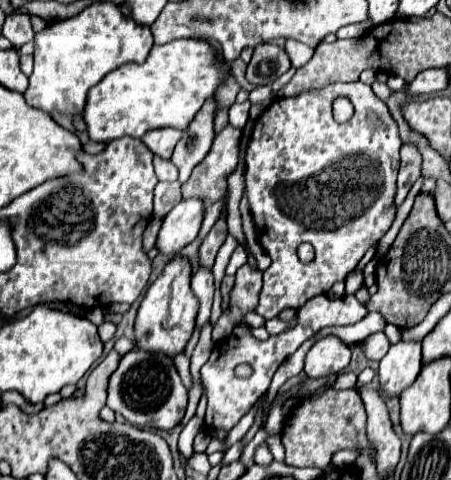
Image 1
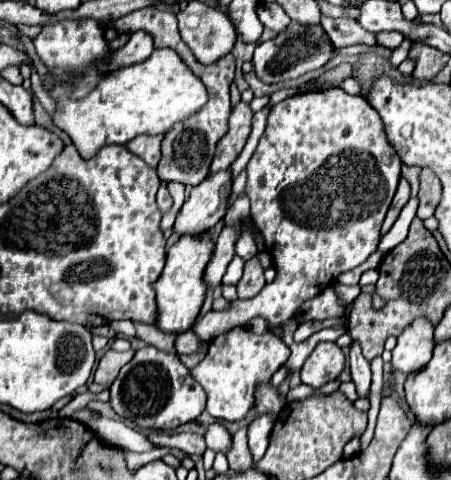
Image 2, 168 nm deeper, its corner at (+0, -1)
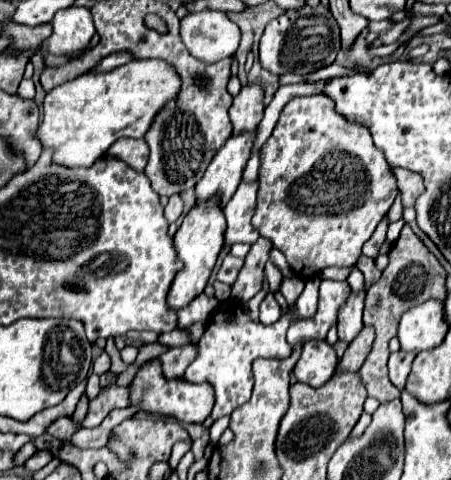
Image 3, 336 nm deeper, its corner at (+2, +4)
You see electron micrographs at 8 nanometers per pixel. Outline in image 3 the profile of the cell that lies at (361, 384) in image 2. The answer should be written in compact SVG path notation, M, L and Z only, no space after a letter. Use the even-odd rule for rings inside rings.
M366 288L360 292L350 292L348 300L338 310L338 338L344 342L352 342L362 330L362 310L364 310Z

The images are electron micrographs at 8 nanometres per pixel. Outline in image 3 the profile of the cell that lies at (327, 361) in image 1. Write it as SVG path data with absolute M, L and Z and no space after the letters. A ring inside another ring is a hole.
M308 340L302 346L302 356L294 366L294 376L312 388L320 388L330 380L338 364L334 348L324 340Z

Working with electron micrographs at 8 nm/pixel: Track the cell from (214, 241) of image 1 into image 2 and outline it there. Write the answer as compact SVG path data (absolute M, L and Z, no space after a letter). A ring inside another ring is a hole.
M242 171L242 173L234 179L234 183L232 183L232 193L230 193L230 199L228 199L228 207L226 207L226 209L230 209L230 207L234 205L234 201L238 199L238 195L242 195L244 185L246 185L246 173Z

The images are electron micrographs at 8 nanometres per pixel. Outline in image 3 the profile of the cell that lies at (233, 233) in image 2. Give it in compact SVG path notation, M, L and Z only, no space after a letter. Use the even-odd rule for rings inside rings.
M242 182L230 202L224 206L224 216L228 220L226 246L232 246L234 242L254 244L258 240L260 234L250 222L256 208L256 192L258 182Z

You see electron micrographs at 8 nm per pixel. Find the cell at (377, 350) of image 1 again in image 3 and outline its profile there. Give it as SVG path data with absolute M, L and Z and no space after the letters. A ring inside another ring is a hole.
M394 352L391 353L388 359L388 370L390 370L390 382L403 390L405 388L404 384L406 384L406 378L408 378L408 374L410 374L410 368L412 368L412 360L416 358L416 354L414 352Z

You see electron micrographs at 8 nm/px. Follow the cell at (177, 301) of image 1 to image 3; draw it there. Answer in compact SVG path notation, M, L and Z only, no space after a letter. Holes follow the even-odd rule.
M212 196L206 202L196 204L186 216L182 226L178 228L174 236L174 246L178 250L178 258L182 260L182 270L176 274L170 294L168 294L168 306L174 310L180 310L188 306L206 286L210 272L216 264L216 258L224 246L224 232L226 232L226 220L220 206L220 196Z

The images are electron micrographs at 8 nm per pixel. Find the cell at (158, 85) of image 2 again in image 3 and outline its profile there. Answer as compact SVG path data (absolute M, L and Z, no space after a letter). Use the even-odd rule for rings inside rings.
M130 60L128 64L114 68L112 72L88 72L78 76L72 82L66 82L52 92L46 94L44 100L44 116L42 124L36 130L36 138L40 140L42 148L52 148L52 164L60 164L66 168L78 166L92 166L118 138L142 138L152 124L152 116L180 90L180 80L176 72L172 72L170 64L164 60Z

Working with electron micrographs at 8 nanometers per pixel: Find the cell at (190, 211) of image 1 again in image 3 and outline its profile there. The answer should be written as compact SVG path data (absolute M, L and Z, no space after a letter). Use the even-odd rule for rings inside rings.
M242 132L226 140L226 144L216 152L214 160L210 162L204 178L196 184L196 198L208 200L214 194L222 196L222 206L232 198L238 184L242 182L242 172L250 158L252 146L256 140L254 132Z

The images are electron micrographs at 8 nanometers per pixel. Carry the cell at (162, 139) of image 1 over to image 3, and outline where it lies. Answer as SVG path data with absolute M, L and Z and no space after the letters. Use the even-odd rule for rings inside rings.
M124 138L118 140L116 144L112 144L112 148L106 152L108 158L118 158L122 162L126 162L132 170L142 172L144 164L148 162L148 146L144 144L144 140L132 140L132 138Z

